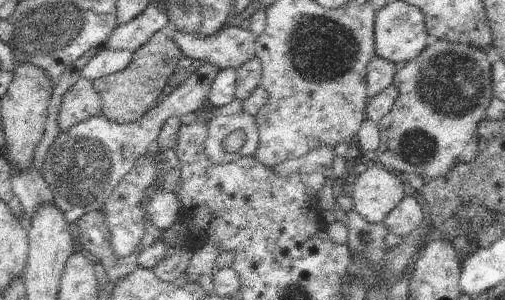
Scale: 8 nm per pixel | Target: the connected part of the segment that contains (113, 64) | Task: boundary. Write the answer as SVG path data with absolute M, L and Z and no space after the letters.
M104 50L86 62L81 77L94 81L110 74L118 73L128 67L134 52L128 50Z

